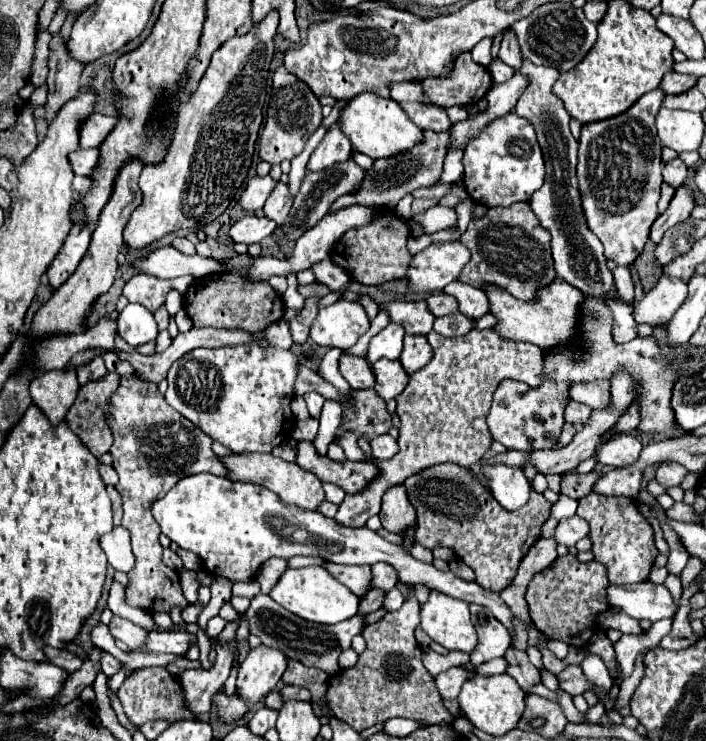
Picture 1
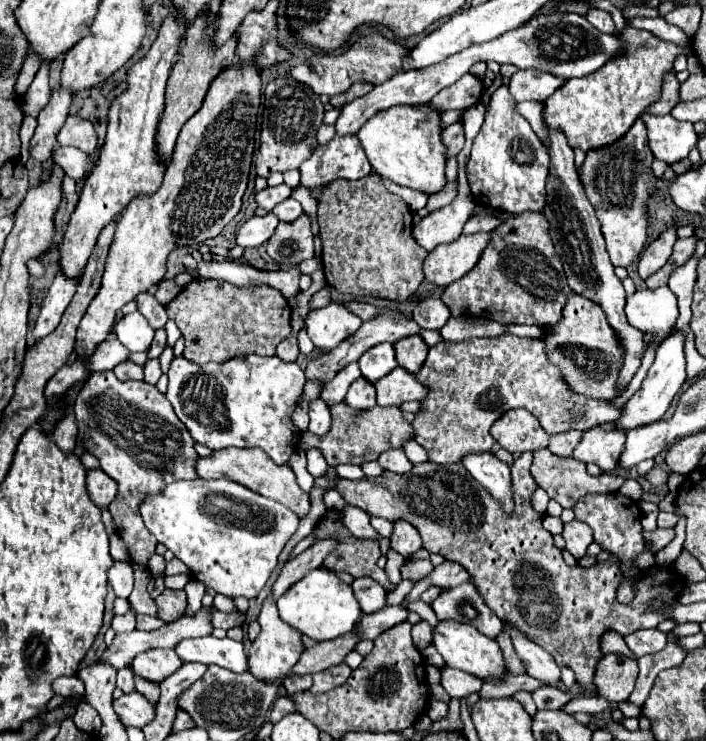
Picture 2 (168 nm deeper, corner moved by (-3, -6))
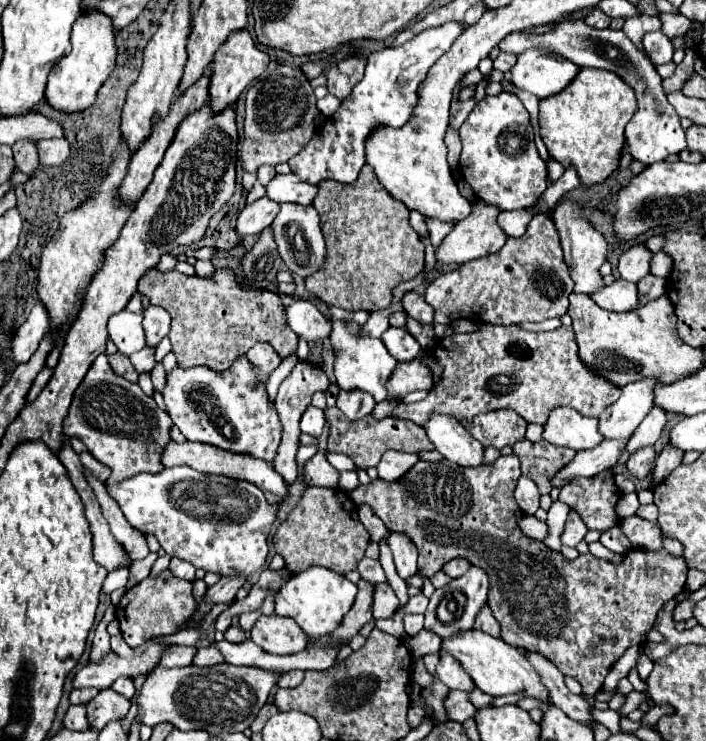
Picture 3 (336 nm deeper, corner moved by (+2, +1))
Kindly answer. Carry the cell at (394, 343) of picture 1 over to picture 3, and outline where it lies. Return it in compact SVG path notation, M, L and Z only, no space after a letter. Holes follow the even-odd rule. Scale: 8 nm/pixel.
M331 307L329 317L333 321L333 331L331 331L331 343L335 351L335 377L341 389L361 389L367 391L375 397L375 401L391 401L393 397L387 395L385 391L385 381L389 379L393 367L397 365L397 359L389 355L381 339L373 337L359 337L359 325L351 321L349 311Z

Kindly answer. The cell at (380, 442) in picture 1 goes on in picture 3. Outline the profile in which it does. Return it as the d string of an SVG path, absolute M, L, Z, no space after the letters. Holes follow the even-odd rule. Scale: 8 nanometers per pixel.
M385 451L385 455L381 457L381 463L377 465L379 477L385 481L397 481L401 479L415 463L417 463L417 455L405 453L405 451Z

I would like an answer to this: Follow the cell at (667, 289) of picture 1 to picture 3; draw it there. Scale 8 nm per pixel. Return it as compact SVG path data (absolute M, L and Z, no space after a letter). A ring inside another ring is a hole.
M617 279L613 285L597 291L597 293L591 293L591 299L603 309L621 311L621 313L633 311L641 303L641 299L637 295L637 285L629 283L625 279Z

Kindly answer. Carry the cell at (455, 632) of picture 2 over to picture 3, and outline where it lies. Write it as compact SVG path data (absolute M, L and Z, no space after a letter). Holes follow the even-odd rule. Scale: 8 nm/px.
M469 629L469 631L459 631L449 639L443 639L441 651L453 655L463 665L463 669L473 677L475 685L489 695L499 697L499 695L523 691L527 697L539 697L539 699L549 697L545 685L541 683L537 671L531 667L525 655L519 649L509 647L503 639L495 639L479 629Z

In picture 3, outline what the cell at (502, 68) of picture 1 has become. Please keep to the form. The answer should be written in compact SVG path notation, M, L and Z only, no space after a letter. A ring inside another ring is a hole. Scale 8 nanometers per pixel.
M513 93L487 95L459 129L463 151L459 171L479 199L499 209L525 209L547 189L547 165L535 147L529 113Z

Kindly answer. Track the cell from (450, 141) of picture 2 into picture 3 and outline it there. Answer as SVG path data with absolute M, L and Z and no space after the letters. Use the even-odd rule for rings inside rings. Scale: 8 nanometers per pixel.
M469 99L469 101L453 101L449 127L451 127L451 129L459 129L459 127L463 125L463 121L467 119L467 115L471 113L473 107L475 107L475 101L473 101L473 99Z

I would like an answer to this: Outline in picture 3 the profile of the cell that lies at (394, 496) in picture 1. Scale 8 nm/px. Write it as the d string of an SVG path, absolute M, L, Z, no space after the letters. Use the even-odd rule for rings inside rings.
M391 533L387 539L387 545L393 551L393 561L397 567L397 573L401 579L407 579L417 573L417 547L413 547L411 539L401 533Z

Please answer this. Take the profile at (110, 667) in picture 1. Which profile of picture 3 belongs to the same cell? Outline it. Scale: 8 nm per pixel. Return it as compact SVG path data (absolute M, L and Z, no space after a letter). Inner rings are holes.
M121 677L121 679L117 679L115 683L113 683L113 687L111 687L113 691L117 691L117 693L121 693L121 695L125 695L127 699L131 699L133 697L133 693L135 693L135 687L133 687L133 679L129 679L129 677Z

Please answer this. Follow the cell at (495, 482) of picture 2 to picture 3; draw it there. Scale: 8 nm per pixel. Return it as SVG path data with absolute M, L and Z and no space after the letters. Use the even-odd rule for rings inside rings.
M431 415L423 425L429 439L435 443L435 449L449 461L461 467L479 467L483 465L483 447L469 435L469 431L449 415Z

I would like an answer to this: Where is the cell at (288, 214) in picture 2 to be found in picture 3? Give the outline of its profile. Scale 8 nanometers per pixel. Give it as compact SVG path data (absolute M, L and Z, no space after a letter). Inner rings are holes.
M281 203L281 209L273 221L273 233L277 239L277 247L281 253L281 259L285 261L287 269L295 275L309 277L313 275L323 259L325 259L325 241L319 229L319 215L313 205L297 205L297 203Z

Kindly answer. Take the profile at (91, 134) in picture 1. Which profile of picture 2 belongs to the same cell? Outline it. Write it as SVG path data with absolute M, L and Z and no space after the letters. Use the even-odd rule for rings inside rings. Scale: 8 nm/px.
M68 116L64 126L58 132L58 142L62 146L74 146L86 154L94 154L96 150L96 132L92 122L80 116Z

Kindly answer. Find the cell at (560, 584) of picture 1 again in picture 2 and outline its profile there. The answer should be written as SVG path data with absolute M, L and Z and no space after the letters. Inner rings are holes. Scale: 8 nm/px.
M524 452L510 466L512 496L516 504L512 514L506 514L502 504L490 496L460 462L424 462L416 464L408 474L384 472L378 478L340 478L336 490L346 504L362 508L370 516L380 516L390 522L410 522L420 532L428 552L462 564L494 614L526 634L528 640L548 650L558 666L572 668L576 682L584 688L584 696L590 698L596 694L592 682L594 670L604 656L600 636L608 630L628 636L642 628L656 628L662 620L670 618L670 614L652 608L652 602L678 602L684 582L680 574L672 572L668 566L646 568L642 570L642 578L634 584L634 600L620 604L616 600L616 590L622 582L622 574L612 558L596 562L590 568L570 568L562 552L552 544L552 534L542 528L542 514L530 506L530 496L536 490L536 482L530 478L530 462L532 452ZM522 594L530 596L530 606L518 606Z

